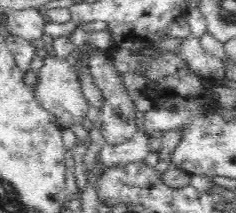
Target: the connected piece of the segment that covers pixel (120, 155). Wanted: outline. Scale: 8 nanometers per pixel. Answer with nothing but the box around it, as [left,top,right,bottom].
[99,126,153,167]

